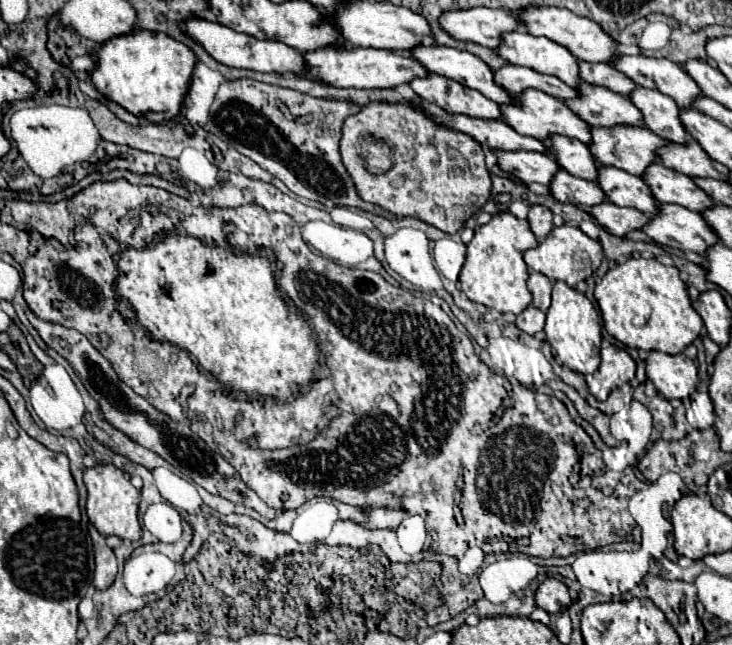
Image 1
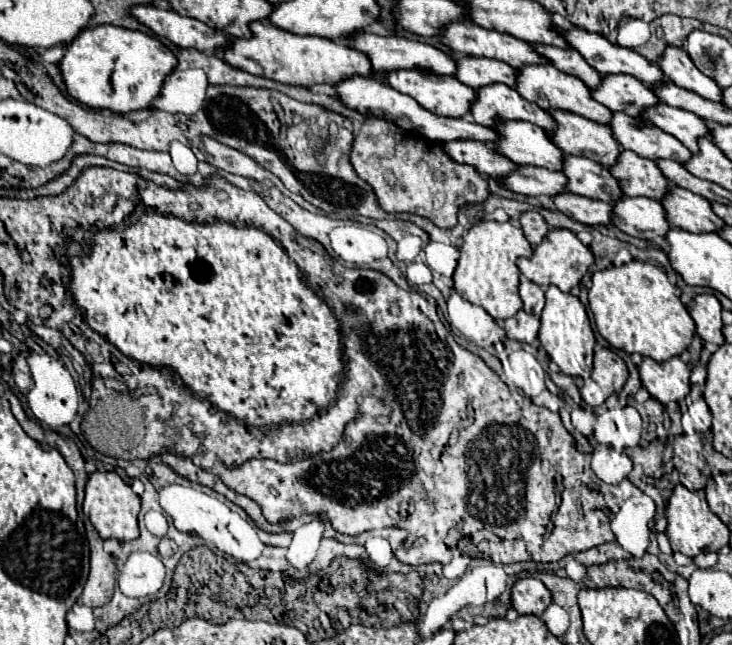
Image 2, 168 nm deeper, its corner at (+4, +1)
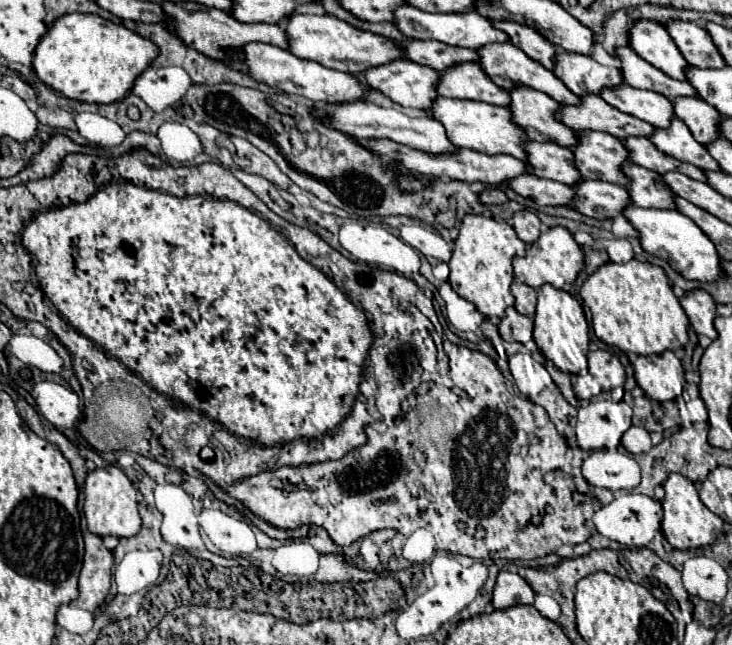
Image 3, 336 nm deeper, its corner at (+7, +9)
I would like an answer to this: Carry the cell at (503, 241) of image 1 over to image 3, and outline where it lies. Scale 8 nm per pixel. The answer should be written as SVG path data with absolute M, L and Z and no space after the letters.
M465 215L459 227L459 237L455 239L453 257L449 261L449 285L457 295L471 301L485 317L501 319L505 309L515 301L509 287L513 281L511 261L517 255L525 255L525 243L515 235L511 225L485 215Z

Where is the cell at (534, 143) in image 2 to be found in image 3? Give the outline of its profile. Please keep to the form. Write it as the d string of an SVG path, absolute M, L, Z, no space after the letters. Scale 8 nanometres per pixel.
M437 97L431 105L433 119L437 119L445 131L449 141L455 147L467 147L473 151L481 151L487 155L511 155L523 159L523 141L527 135L517 125L511 125L511 115L505 107L495 107L489 103L467 101L467 99L445 99Z

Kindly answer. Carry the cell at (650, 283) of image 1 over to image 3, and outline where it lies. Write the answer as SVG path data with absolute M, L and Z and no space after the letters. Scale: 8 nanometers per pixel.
M637 259L623 265L605 263L583 283L581 297L591 311L591 321L595 321L595 335L623 353L653 355L677 351L689 341L687 315L673 295L665 271L657 265Z

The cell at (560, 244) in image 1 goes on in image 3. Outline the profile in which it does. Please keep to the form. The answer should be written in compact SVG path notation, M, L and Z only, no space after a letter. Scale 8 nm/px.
M551 227L551 229L543 231L539 235L539 239L527 247L525 257L513 259L515 277L533 289L539 289L545 283L553 285L555 289L563 289L565 283L573 283L577 279L581 269L583 269L583 251L575 243L573 235L563 227Z

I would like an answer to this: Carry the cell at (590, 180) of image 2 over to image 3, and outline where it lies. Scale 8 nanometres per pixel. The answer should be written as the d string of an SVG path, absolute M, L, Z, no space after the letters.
M525 141L523 149L527 153L525 163L527 163L529 173L565 183L569 187L575 185L575 181L581 181L569 147L561 147L555 143Z

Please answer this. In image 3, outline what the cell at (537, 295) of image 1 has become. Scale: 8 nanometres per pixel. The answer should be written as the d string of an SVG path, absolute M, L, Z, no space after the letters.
M513 281L511 293L515 297L515 309L527 317L533 317L537 305L537 291L521 281Z

